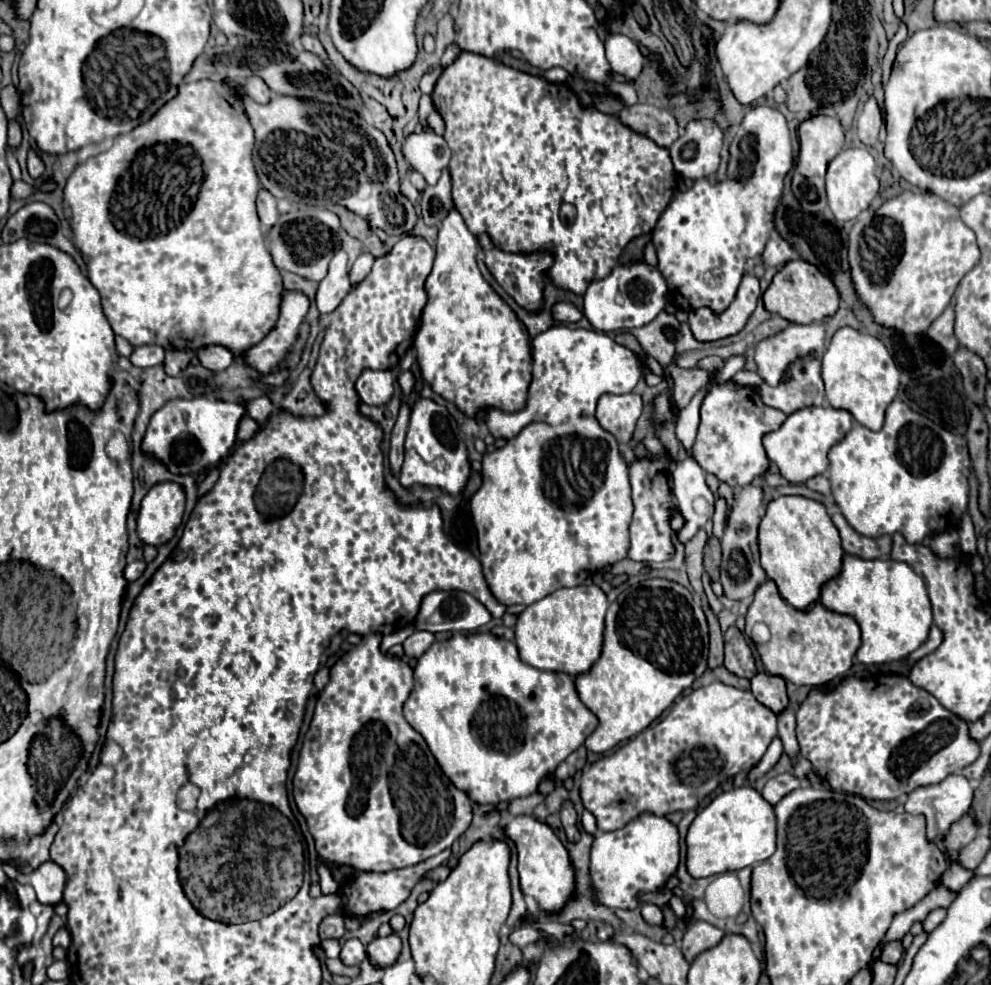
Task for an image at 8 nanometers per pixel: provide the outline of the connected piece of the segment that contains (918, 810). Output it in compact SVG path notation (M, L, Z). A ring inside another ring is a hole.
M950 774L946 780L942 780L940 784L932 784L932 786L922 786L916 788L908 794L908 800L904 804L908 814L922 814L928 822L928 840L930 842L938 842L940 838L944 838L950 832L950 826L954 822L958 822L964 814L970 812L972 808L972 786L970 782L960 776L960 774Z

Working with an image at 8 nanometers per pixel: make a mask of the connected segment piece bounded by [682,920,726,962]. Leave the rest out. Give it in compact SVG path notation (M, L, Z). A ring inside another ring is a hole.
M696 920L688 926L684 938L682 938L682 954L688 962L692 962L700 952L714 948L716 944L720 944L720 940L724 938L724 930L704 922L704 920Z

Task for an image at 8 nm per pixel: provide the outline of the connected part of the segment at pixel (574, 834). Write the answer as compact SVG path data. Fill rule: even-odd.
M568 800L564 802L562 806L562 812L560 812L560 818L562 818L562 824L564 824L564 830L566 830L566 836L568 840L578 840L580 838L580 832L576 828L576 812L574 812L574 804Z

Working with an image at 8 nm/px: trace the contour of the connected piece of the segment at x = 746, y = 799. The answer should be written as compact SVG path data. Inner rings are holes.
M740 786L718 794L692 822L686 836L686 866L694 878L740 870L768 860L776 850L776 814L758 790Z

